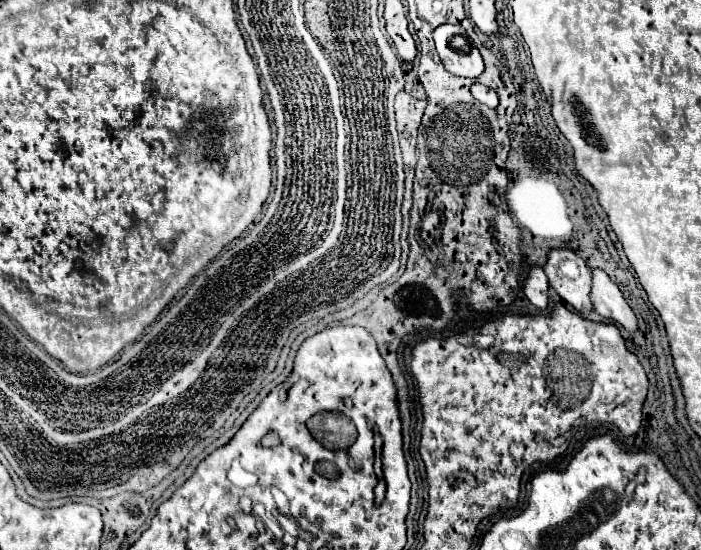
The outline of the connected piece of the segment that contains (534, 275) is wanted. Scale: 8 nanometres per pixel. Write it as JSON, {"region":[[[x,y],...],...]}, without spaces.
{"region":[[[539,267],[531,269],[523,291],[525,291],[527,299],[539,311],[547,311],[547,307],[549,307],[549,281],[547,281],[547,275],[543,269],[539,269]]]}

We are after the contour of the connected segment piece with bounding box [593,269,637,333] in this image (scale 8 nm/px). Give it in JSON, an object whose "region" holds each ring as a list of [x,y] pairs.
{"region":[[[593,269],[593,303],[595,311],[605,321],[615,321],[627,333],[637,333],[637,317],[633,309],[623,299],[619,287],[601,269]]]}

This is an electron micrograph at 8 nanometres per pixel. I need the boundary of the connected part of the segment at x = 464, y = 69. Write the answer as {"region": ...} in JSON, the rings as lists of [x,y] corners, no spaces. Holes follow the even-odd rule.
{"region":[[[441,25],[433,31],[435,47],[441,57],[443,67],[457,75],[467,79],[477,79],[483,73],[483,59],[479,55],[479,49],[473,45],[473,41],[467,37],[465,29],[459,25]],[[455,37],[463,37],[465,43],[459,47],[455,45]]]}

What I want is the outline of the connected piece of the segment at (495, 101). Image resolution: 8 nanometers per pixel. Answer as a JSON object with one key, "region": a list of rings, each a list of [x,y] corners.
{"region":[[[475,83],[473,89],[471,89],[471,93],[473,93],[473,97],[475,97],[479,103],[483,103],[483,105],[487,105],[487,107],[491,107],[491,109],[495,109],[495,107],[499,105],[499,97],[497,97],[497,93],[495,93],[493,89],[485,87],[485,85]]]}

